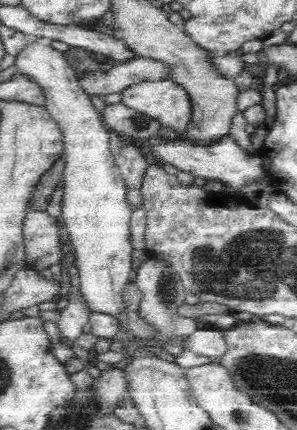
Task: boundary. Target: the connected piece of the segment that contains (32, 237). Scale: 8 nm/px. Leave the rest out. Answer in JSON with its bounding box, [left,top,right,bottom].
[23,195,61,273]

